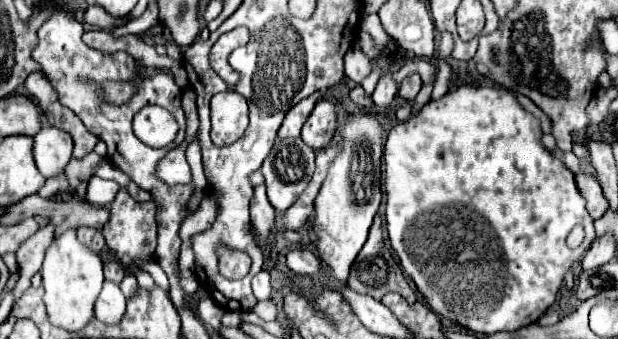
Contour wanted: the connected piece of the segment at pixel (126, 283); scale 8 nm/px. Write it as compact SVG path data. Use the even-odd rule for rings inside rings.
M127 273L125 279L121 281L121 291L123 291L123 295L129 299L131 295L135 295L137 289L139 289L139 287L137 287L137 279L135 279L135 275L133 275L133 273Z

